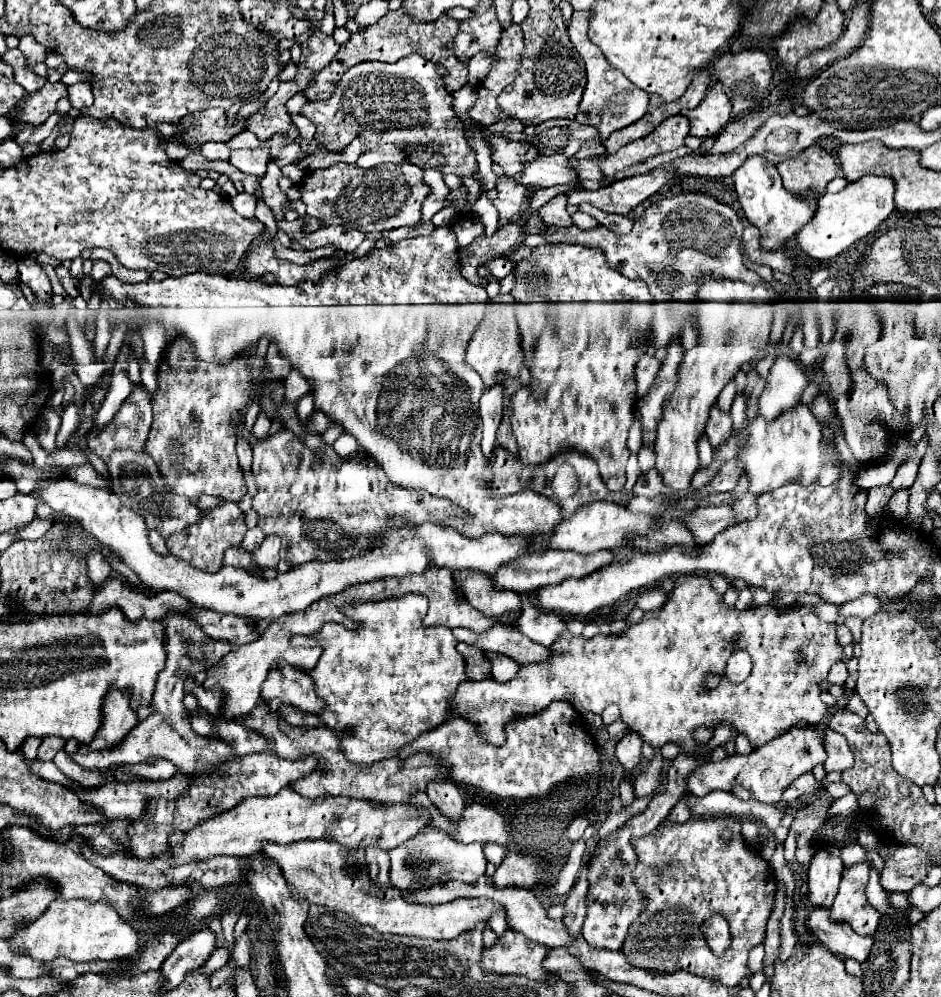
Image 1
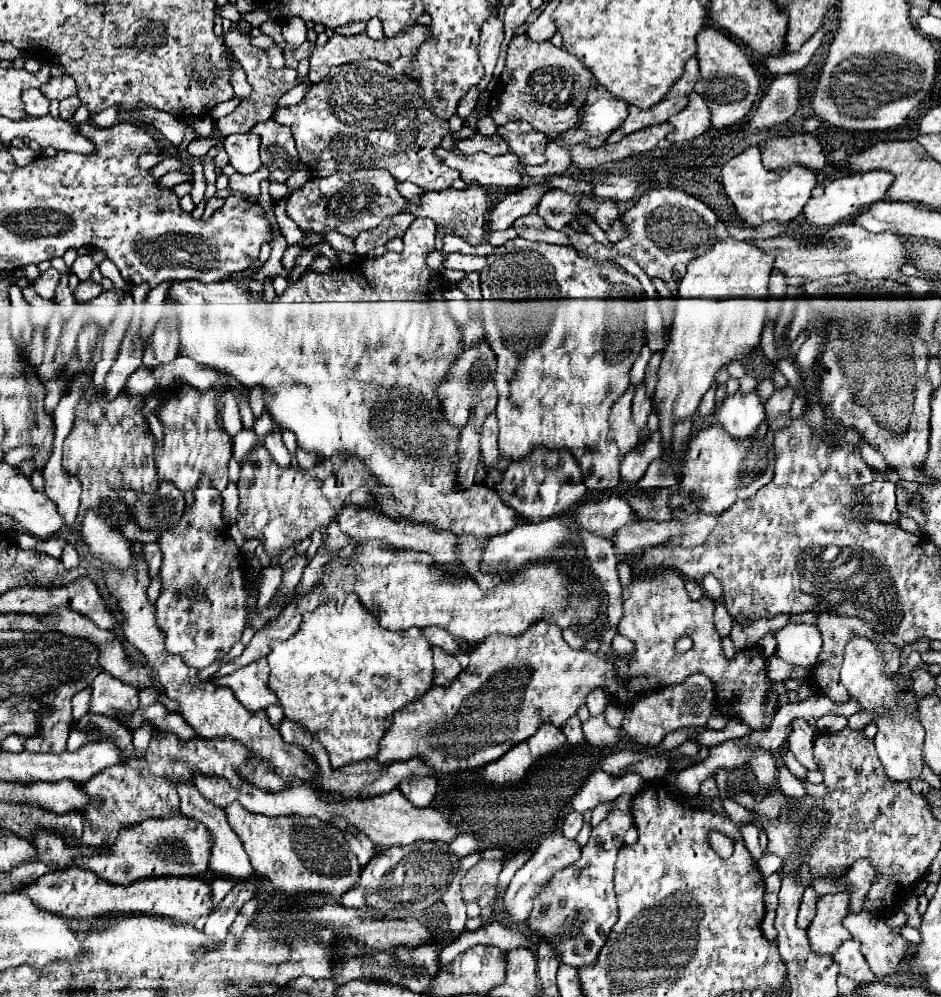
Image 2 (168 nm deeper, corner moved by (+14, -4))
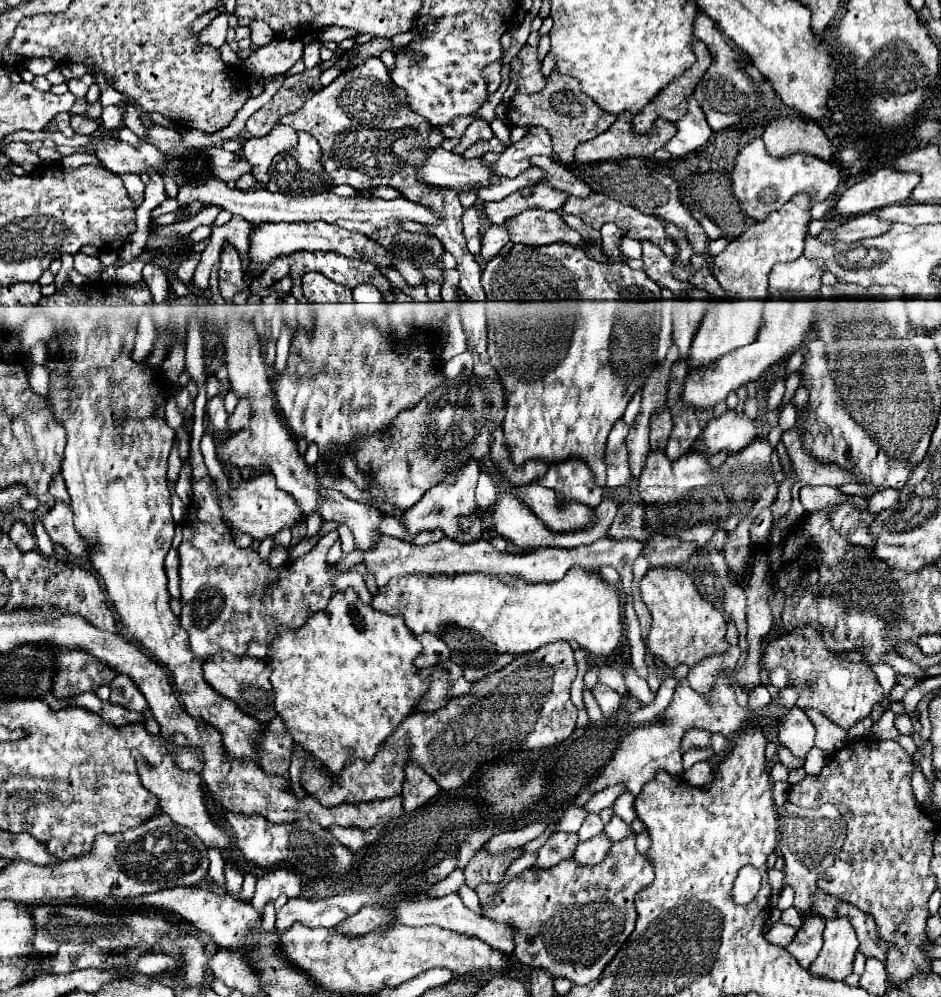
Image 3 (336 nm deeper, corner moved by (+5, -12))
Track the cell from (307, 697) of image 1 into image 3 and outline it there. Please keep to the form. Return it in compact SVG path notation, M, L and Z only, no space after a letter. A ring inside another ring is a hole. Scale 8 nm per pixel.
M220 653L216 657L210 657L208 661L204 661L202 665L204 669L204 679L218 691L222 693L222 697L230 697L232 701L236 701L236 705L256 717L260 723L272 721L276 717L276 709L274 709L274 691L272 691L272 683L270 683L270 665L262 659L254 659L254 657L234 657L230 653Z

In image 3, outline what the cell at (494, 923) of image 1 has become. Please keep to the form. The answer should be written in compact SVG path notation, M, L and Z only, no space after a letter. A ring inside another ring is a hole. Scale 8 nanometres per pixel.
M462 885L462 887L458 889L458 893L460 893L460 899L464 901L464 905L466 905L468 909L472 909L474 913L481 915L480 901L478 901L478 895L476 895L474 889L470 889L468 885Z

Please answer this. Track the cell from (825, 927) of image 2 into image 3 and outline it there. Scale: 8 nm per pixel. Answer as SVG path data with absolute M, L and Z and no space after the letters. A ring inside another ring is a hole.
M846 917L826 919L824 945L810 965L814 977L828 977L842 981L852 973L852 961L858 949L858 937Z

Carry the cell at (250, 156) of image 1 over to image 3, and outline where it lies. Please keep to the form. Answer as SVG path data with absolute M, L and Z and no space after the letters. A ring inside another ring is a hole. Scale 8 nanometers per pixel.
M276 125L276 129L272 129L266 137L244 141L244 147L242 147L244 159L250 163L252 175L260 185L268 183L268 167L272 159L280 151L290 149L296 141L298 141L296 131L286 125Z

